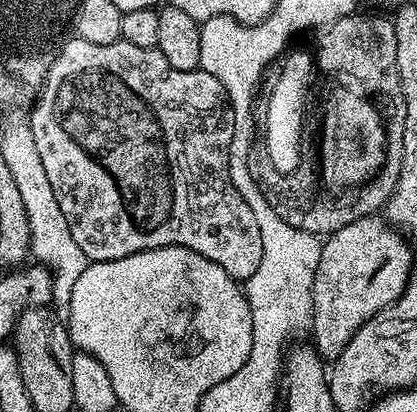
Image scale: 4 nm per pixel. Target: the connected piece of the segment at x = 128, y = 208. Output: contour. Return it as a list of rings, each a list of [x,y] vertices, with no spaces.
[[[78,36],[71,38],[66,46],[64,43],[58,49],[57,59],[49,65],[41,93],[28,111],[30,114],[27,115],[27,121],[35,136],[35,148],[39,148],[39,160],[43,160],[43,172],[47,172],[47,181],[55,192],[55,200],[59,200],[59,208],[63,208],[67,228],[71,228],[71,236],[75,236],[75,244],[83,248],[86,259],[89,262],[110,262],[160,246],[185,246],[199,252],[199,256],[207,256],[207,260],[219,264],[219,268],[223,268],[223,272],[232,278],[244,280],[255,276],[255,268],[259,268],[259,260],[263,260],[263,236],[259,232],[259,220],[255,220],[255,212],[251,212],[247,200],[229,178],[233,105],[229,102],[224,84],[200,68],[171,68],[171,64],[167,64],[165,57],[155,48],[135,48],[135,44],[123,41],[91,44]]]

